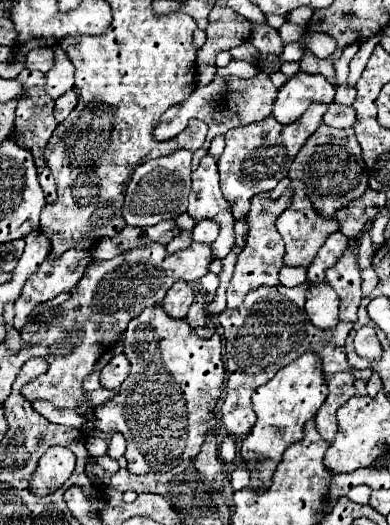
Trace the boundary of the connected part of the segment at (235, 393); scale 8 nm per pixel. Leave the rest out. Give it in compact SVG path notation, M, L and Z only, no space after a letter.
M353 238L349 242L349 248L337 258L335 266L327 270L327 280L341 300L339 324L329 330L315 328L307 320L307 312L305 312L307 284L301 284L295 288L287 288L283 284L259 286L245 296L239 308L235 310L227 308L223 314L219 314L219 324L223 326L223 338L225 338L223 360L227 368L227 382L225 382L227 394L221 406L221 424L227 434L235 436L237 440L243 440L245 434L249 434L249 430L256 421L251 404L251 392L257 386L269 382L273 374L277 374L283 366L297 360L305 352L313 352L319 356L325 374L349 370L355 374L355 378L365 378L365 380L373 374L371 368L353 370L345 358L345 336L351 332L353 324L357 322L357 306L363 298L361 276L359 276L359 266L357 266L357 246L359 242L357 238Z

